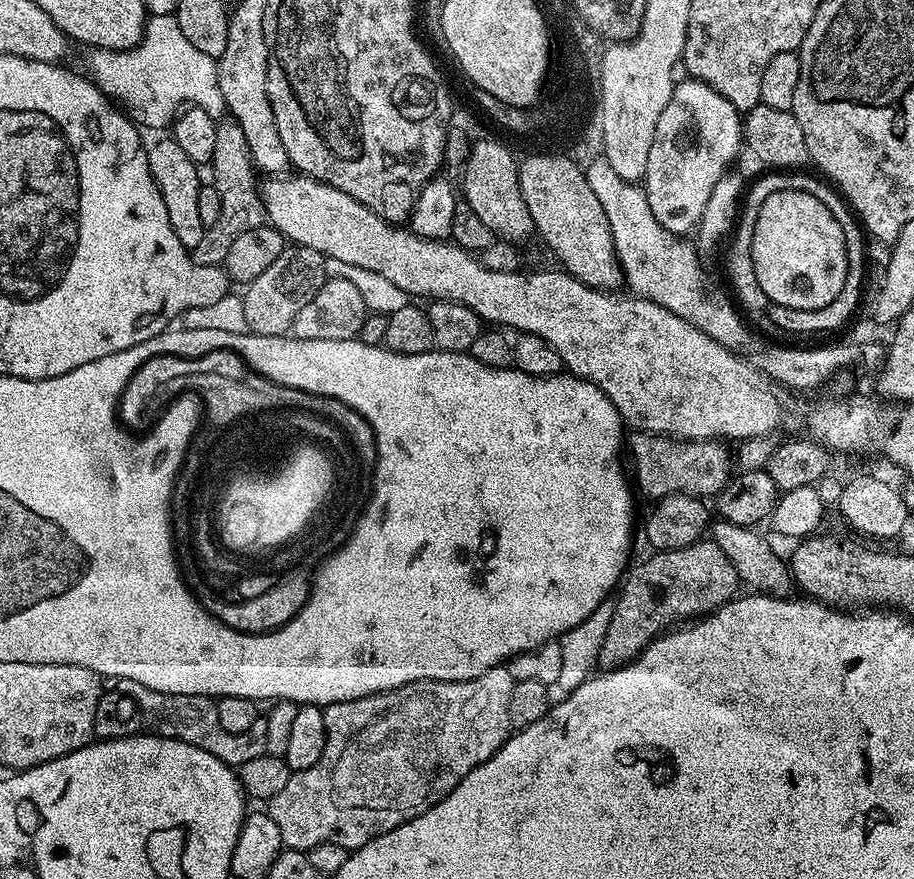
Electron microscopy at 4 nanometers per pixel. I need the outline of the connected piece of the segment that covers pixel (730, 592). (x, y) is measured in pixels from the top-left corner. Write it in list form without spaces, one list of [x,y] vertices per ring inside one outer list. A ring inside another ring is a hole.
[[[709,538],[695,540],[690,546],[682,546],[678,550],[653,551],[651,555],[641,564],[633,563],[627,569],[626,579],[619,585],[618,595],[614,600],[613,617],[610,618],[609,630],[606,631],[601,653],[598,654],[597,662],[601,669],[621,668],[624,664],[635,660],[650,641],[664,635],[673,626],[697,614],[715,612],[741,591],[742,581],[734,568],[734,563]]]

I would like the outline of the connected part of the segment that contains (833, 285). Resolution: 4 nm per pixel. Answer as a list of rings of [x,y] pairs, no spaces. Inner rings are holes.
[[[791,188],[778,190],[770,194],[766,202],[762,202],[762,210],[758,210],[758,222],[754,222],[752,257],[754,274],[758,274],[765,301],[778,306],[790,306],[794,310],[818,310],[822,306],[830,306],[830,302],[842,294],[848,269],[846,239],[842,226],[838,226],[838,218],[834,218],[834,214],[830,214],[830,210],[826,210],[826,206],[822,206],[814,194]]]

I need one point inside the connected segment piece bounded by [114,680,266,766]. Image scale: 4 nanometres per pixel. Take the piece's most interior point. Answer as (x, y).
(186, 717)

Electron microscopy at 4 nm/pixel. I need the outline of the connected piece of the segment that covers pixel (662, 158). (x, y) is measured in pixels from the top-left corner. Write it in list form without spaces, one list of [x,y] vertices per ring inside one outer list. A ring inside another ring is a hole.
[[[701,80],[679,81],[670,102],[666,102],[666,110],[662,110],[662,118],[658,118],[642,181],[650,210],[654,210],[654,218],[663,228],[688,234],[699,225],[714,185],[733,167],[732,159],[740,148],[742,152],[742,116],[736,107]]]

